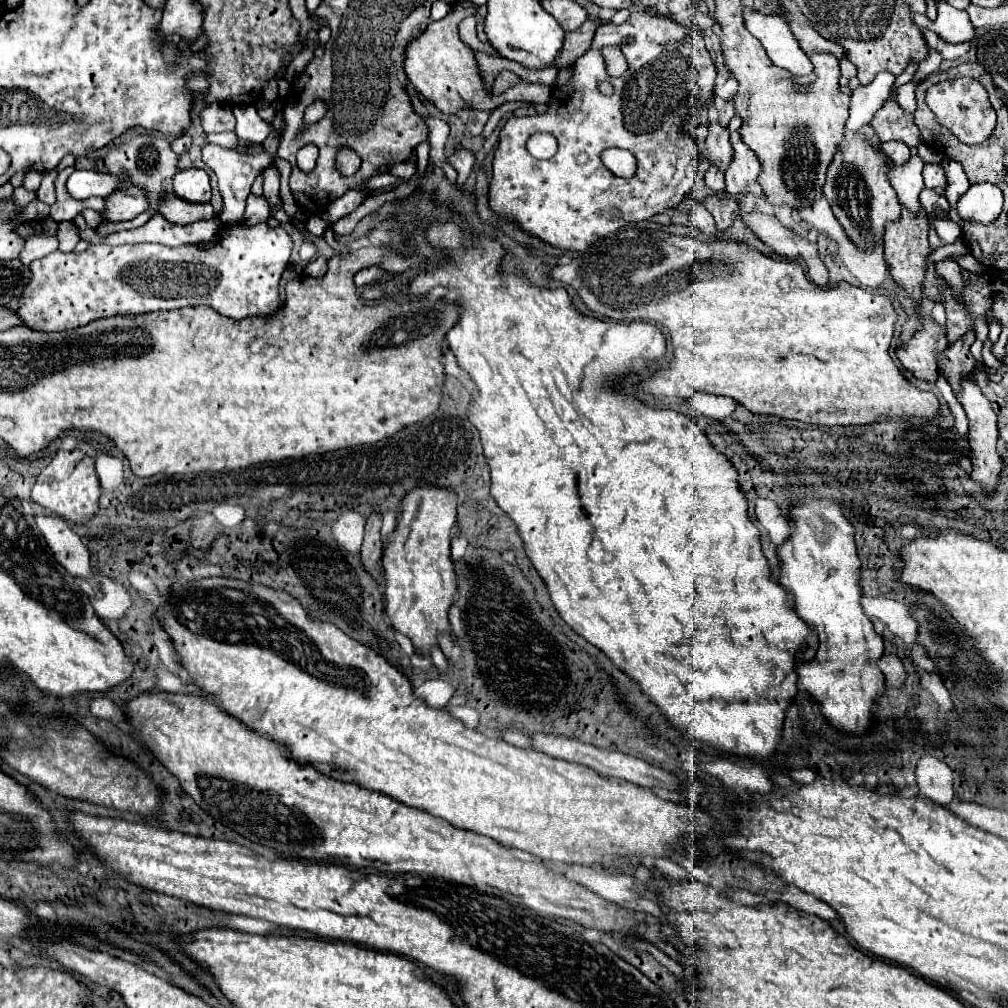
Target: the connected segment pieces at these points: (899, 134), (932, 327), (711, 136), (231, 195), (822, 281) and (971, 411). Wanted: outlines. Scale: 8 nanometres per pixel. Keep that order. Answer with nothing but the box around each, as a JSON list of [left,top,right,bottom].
[[870,89,922,147],[896,317,946,381],[704,121,732,167],[202,143,272,223],[736,211,830,287],[956,373,1004,493]]

